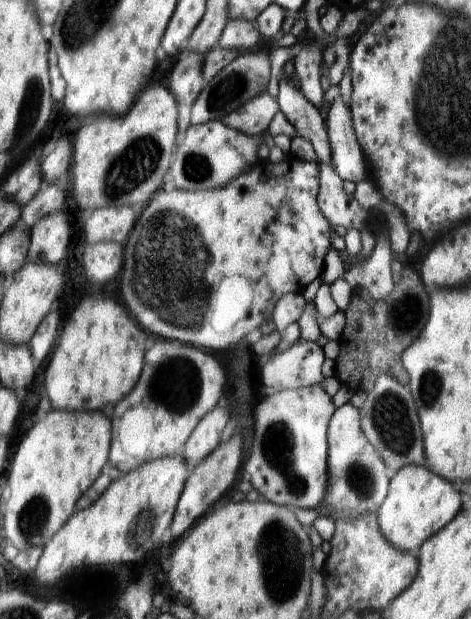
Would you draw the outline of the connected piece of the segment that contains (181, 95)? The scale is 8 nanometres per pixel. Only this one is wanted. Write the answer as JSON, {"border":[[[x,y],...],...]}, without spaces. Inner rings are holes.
{"border":[[[187,50],[180,57],[171,75],[169,76],[170,89],[173,90],[174,97],[181,104],[191,105],[196,101],[198,94],[205,84],[203,76],[203,61],[205,56]]]}

